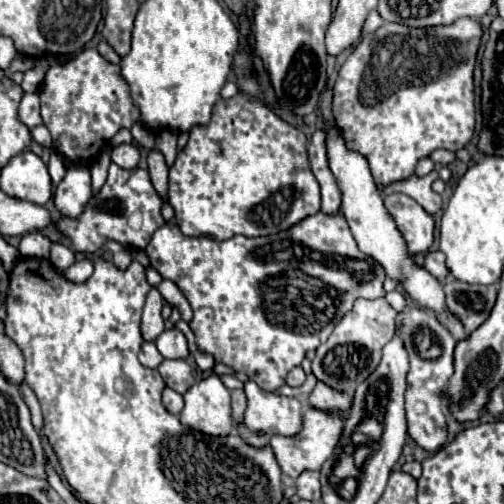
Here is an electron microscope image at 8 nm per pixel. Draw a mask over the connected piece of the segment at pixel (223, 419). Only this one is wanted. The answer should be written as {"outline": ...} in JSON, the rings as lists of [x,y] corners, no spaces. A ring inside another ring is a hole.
{"outline":[[[208,376],[184,394],[180,422],[208,436],[228,436],[234,430],[230,416],[230,390],[220,378]]]}

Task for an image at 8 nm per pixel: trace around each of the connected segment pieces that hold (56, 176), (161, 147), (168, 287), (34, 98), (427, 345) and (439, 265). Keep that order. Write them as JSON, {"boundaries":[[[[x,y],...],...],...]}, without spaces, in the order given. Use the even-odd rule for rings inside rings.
{"boundaries":[[[[54,150],[50,152],[50,162],[48,162],[48,170],[50,170],[50,176],[52,176],[52,182],[58,184],[62,178],[64,178],[64,172],[66,172],[66,162],[60,154],[56,154]]],[[[162,130],[156,134],[156,150],[164,154],[166,166],[170,168],[176,160],[176,134],[172,130]]],[[[162,280],[156,288],[158,288],[158,292],[162,294],[162,298],[166,302],[170,302],[172,306],[176,306],[180,310],[184,322],[190,322],[192,320],[192,308],[190,308],[188,300],[184,298],[184,294],[180,292],[180,288],[172,280]]],[[[24,94],[22,96],[22,102],[20,102],[20,108],[18,108],[18,118],[24,126],[28,126],[30,130],[38,124],[42,124],[42,118],[40,118],[40,100],[38,100],[38,94]]],[[[418,306],[406,308],[398,314],[396,324],[400,324],[400,332],[410,356],[410,372],[408,372],[408,390],[406,390],[406,418],[408,418],[408,434],[414,442],[426,450],[428,454],[436,454],[440,446],[446,446],[446,416],[442,392],[454,372],[454,348],[456,340],[452,334],[436,320],[436,316]]],[[[436,250],[436,252],[426,252],[424,254],[424,268],[428,270],[428,272],[432,272],[438,280],[446,280],[446,276],[448,276],[448,270],[446,270],[446,264],[444,264],[444,254],[440,252],[440,250]]]]}

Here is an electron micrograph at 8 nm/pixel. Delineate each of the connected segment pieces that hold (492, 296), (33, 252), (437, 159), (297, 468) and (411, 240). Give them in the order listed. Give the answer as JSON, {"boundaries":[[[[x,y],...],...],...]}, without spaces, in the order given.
{"boundaries":[[[[446,280],[444,284],[448,308],[460,314],[464,326],[472,332],[486,322],[494,304],[496,304],[496,286],[478,286],[466,284],[460,280]]],[[[29,233],[22,237],[18,250],[25,257],[49,259],[52,242],[41,233]]],[[[438,149],[430,155],[430,158],[434,163],[448,165],[456,159],[456,155],[454,152]]],[[[304,408],[302,430],[298,434],[294,434],[294,436],[276,434],[270,438],[270,446],[274,450],[276,462],[282,468],[282,472],[296,480],[304,470],[320,470],[322,464],[332,456],[332,450],[336,448],[338,438],[342,434],[342,426],[344,426],[344,422],[338,416],[326,414],[316,408]]],[[[390,194],[384,198],[384,204],[402,232],[408,252],[424,254],[434,240],[434,218],[406,194]]]]}

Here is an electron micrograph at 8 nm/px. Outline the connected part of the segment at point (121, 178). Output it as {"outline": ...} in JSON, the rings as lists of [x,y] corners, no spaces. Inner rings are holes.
{"outline":[[[110,164],[106,184],[100,188],[98,194],[94,194],[90,198],[90,202],[84,206],[84,212],[76,218],[62,216],[56,222],[56,226],[58,226],[60,234],[70,238],[74,252],[94,254],[108,240],[114,240],[128,250],[144,250],[148,246],[154,230],[164,224],[164,218],[160,214],[160,206],[162,206],[162,198],[156,194],[156,190],[150,182],[148,170],[142,170],[142,168],[124,170],[116,164]],[[136,212],[142,214],[142,228],[140,230],[134,230],[128,224],[130,216]]]}

